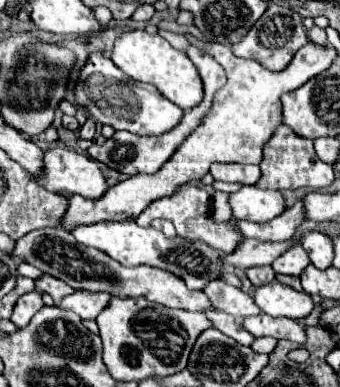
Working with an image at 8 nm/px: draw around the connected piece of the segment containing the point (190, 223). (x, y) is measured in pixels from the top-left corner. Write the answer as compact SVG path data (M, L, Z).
M189 184L185 188L181 188L175 196L171 198L161 198L161 200L155 200L151 202L145 212L137 218L137 224L139 226L149 226L155 218L165 218L165 220L171 220L177 228L177 234L181 238L187 238L187 240L203 240L207 242L209 246L221 250L223 254L225 252L233 252L233 248L237 248L237 244L241 244L243 236L235 224L235 220L231 220L231 228L223 228L223 224L217 224L215 220L209 220L211 218L211 210L209 210L209 194L207 190L195 186L195 184Z

